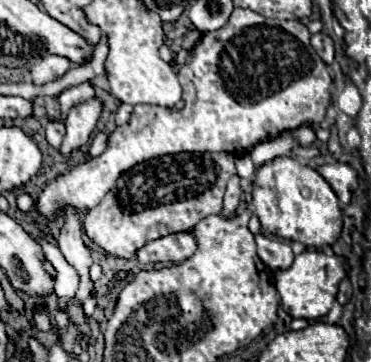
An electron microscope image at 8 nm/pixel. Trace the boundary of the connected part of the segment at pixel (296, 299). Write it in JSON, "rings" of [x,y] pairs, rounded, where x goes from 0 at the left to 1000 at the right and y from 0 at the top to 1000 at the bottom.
{"rings":[[[817,696],[795,707],[795,724],[779,746],[763,746],[763,751],[747,746],[741,762],[747,762],[741,790],[757,823],[763,856],[790,878],[854,884],[892,856],[908,818],[908,790],[935,762],[935,746],[930,746],[925,707],[876,702],[876,696]]]}

